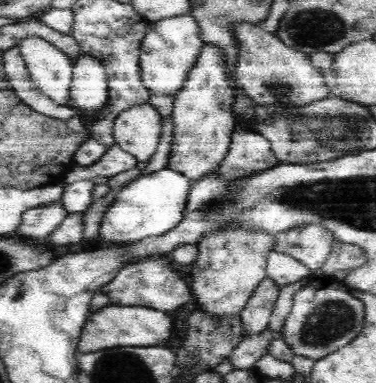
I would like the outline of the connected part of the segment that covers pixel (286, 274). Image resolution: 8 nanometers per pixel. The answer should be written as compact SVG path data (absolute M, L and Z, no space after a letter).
M271 250L271 253L267 254L265 276L275 280L275 283L282 287L301 279L312 278L312 272L305 263L297 261L293 256Z

